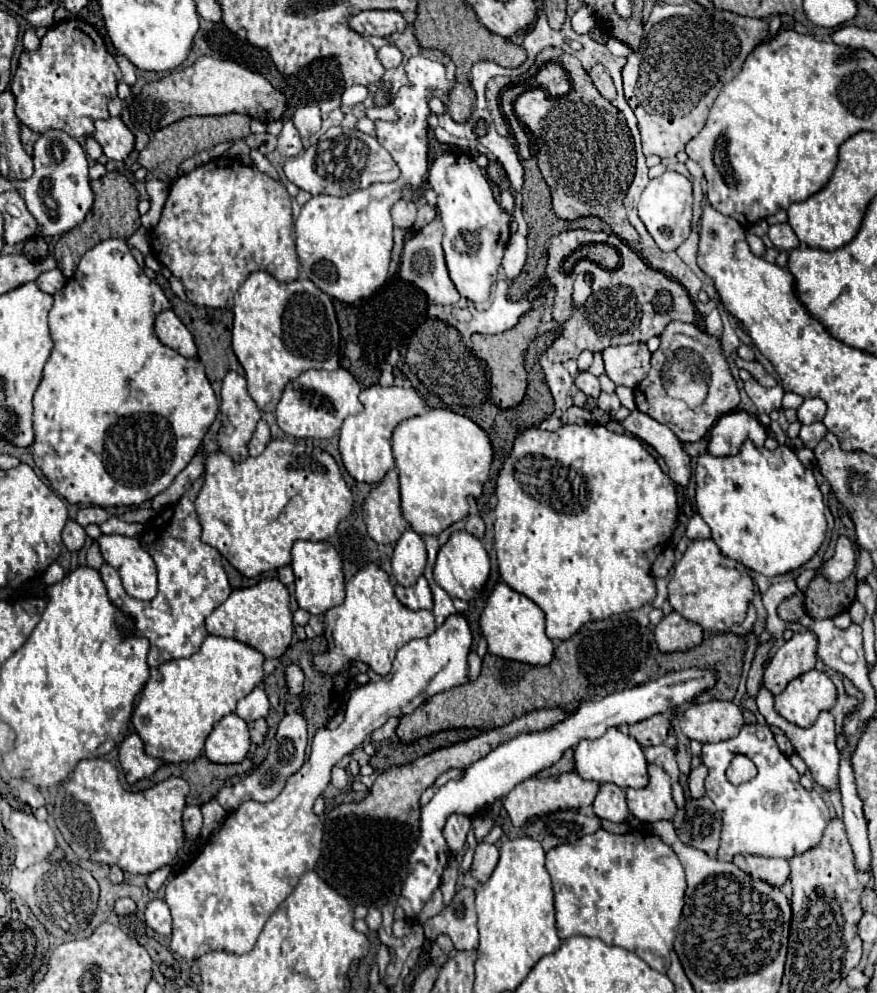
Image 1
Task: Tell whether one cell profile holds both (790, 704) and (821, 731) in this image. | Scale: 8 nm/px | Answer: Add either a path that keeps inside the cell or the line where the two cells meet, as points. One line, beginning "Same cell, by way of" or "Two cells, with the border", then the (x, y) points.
Two cells, with the border (774, 696), (775, 711), (789, 721), (789, 723), (793, 723), (793, 725), (797, 725), (800, 728), (812, 727), (823, 711), (830, 711)

